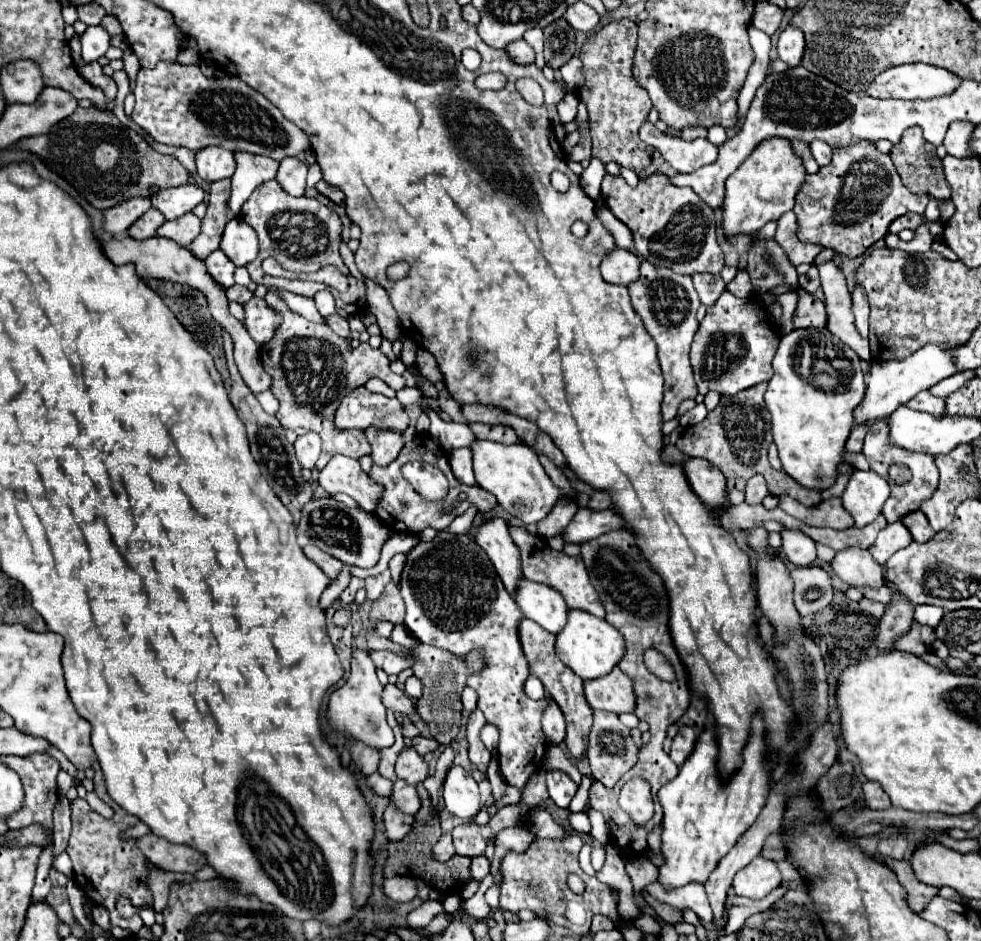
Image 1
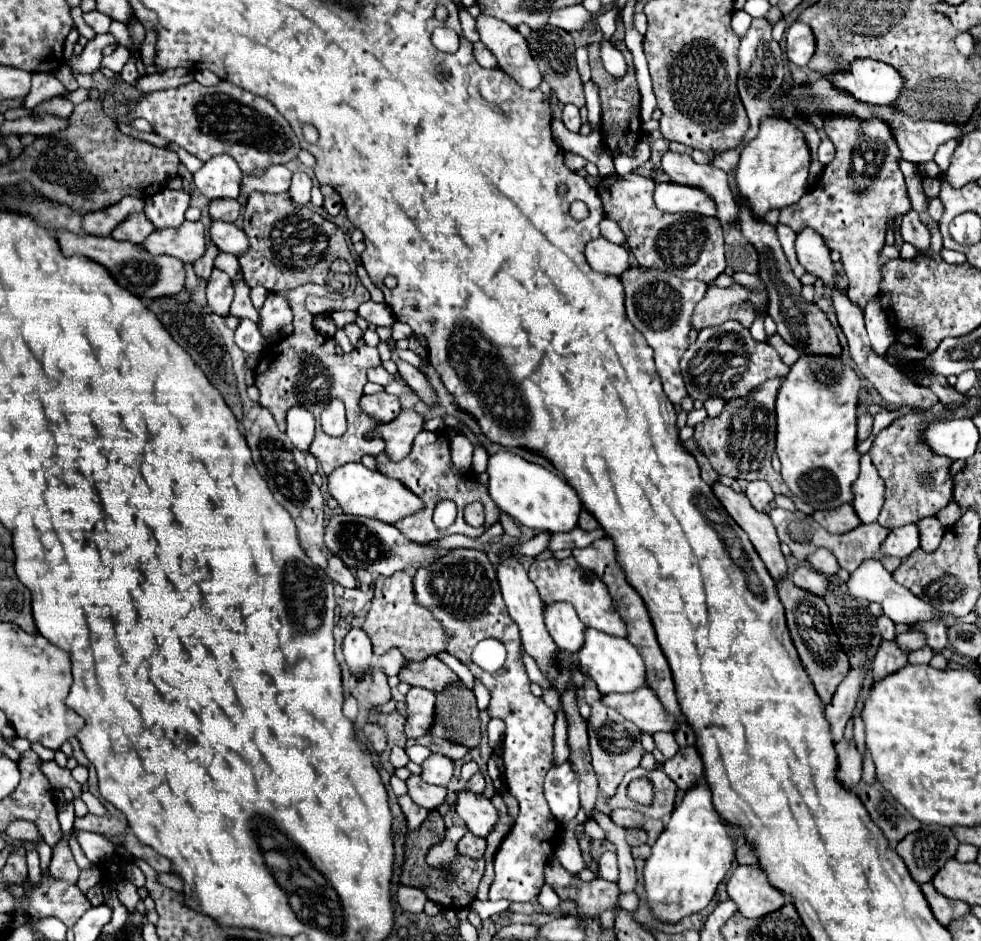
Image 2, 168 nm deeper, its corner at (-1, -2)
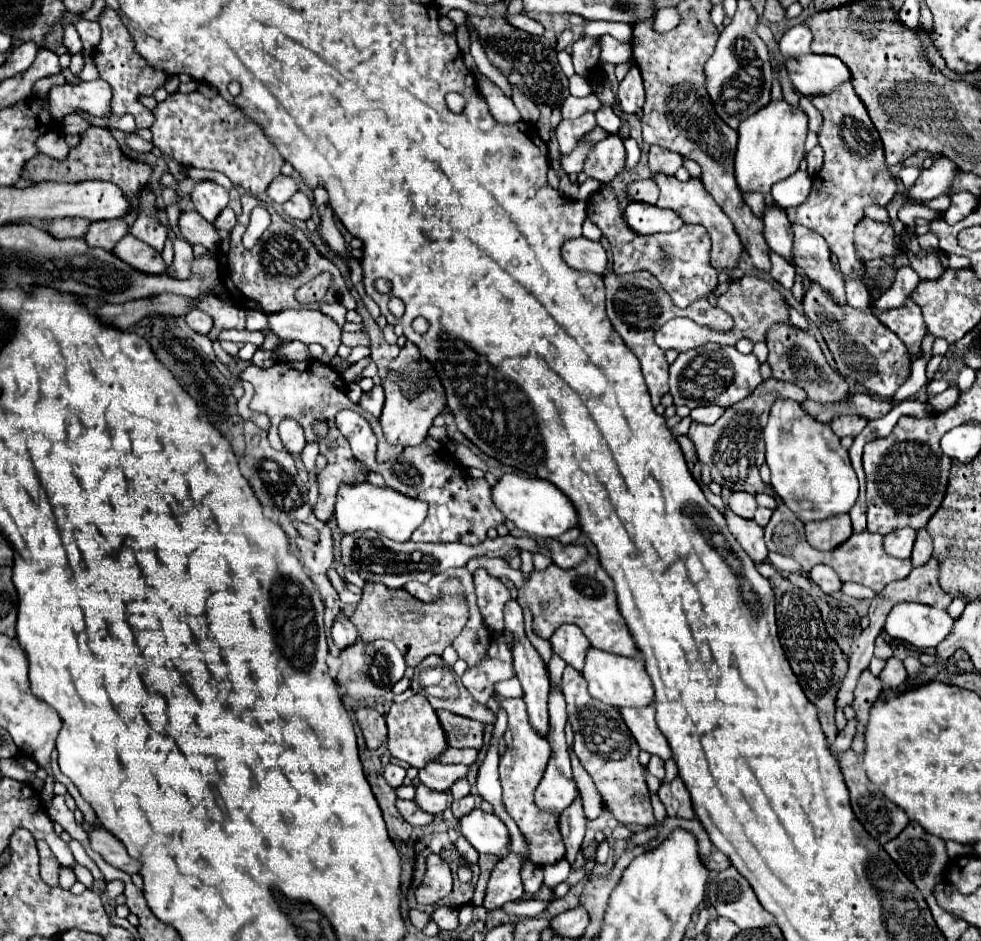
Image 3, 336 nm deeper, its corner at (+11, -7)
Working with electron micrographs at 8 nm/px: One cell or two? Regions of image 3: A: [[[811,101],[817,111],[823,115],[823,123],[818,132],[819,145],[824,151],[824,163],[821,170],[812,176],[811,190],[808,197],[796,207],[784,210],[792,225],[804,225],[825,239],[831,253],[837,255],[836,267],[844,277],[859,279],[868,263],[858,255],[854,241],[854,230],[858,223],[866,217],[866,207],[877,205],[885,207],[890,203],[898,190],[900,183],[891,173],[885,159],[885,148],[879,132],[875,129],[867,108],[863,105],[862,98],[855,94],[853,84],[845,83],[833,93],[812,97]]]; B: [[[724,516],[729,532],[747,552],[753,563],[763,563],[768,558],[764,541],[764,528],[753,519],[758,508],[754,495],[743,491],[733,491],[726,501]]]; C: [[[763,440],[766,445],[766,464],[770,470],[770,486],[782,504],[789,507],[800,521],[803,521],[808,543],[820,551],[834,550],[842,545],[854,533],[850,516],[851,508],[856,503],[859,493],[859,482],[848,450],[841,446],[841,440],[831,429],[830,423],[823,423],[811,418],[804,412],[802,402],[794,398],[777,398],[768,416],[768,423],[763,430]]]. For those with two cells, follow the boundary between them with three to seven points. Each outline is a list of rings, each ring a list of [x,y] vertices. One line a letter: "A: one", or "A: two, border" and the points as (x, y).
A: one
B: two, border (727, 506), (736, 514), (752, 519)
C: two, border (847, 514), (840, 513), (819, 520), (808, 521), (804, 524)

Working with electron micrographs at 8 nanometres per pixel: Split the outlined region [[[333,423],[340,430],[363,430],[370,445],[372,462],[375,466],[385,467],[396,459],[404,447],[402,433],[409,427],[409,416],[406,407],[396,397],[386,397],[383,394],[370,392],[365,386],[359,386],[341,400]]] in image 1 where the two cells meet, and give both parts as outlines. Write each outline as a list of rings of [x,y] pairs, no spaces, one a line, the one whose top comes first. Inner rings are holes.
[[[359,386],[341,400],[333,423],[340,430],[366,430],[374,426],[403,433],[409,427],[409,416],[396,397],[386,397]]]
[[[370,426],[363,432],[370,445],[370,456],[375,466],[388,466],[404,447],[403,434],[395,430],[384,430]]]

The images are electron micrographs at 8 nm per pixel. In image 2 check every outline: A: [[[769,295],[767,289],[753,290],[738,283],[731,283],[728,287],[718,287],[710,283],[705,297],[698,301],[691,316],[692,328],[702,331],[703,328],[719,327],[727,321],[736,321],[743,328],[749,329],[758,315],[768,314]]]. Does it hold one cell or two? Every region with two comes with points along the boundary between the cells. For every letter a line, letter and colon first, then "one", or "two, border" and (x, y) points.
A: one

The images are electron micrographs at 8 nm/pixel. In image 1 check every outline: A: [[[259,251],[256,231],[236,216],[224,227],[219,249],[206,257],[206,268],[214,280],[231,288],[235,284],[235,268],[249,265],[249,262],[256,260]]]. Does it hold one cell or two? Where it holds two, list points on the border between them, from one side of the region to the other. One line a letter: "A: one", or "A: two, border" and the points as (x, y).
A: two, border (218, 249), (228, 258), (236, 267)

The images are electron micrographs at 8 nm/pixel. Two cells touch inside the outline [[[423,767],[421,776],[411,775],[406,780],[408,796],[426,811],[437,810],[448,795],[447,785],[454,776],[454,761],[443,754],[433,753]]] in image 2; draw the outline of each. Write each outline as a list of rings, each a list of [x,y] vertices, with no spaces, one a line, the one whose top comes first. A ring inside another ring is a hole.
[[[431,754],[425,760],[423,767],[420,777],[429,784],[447,787],[454,776],[454,761],[443,754]]]
[[[411,775],[406,780],[408,796],[411,800],[426,811],[437,810],[442,806],[448,795],[447,787],[429,784],[420,776]]]

